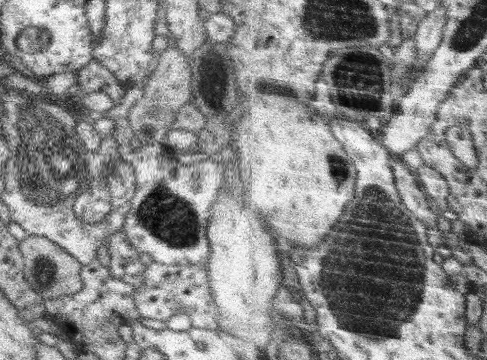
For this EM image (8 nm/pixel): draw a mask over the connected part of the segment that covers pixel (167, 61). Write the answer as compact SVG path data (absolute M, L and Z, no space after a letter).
M176 46L167 47L164 51L157 53L152 68L153 75L142 83L144 95L130 108L128 118L139 142L163 144L175 120L176 110L191 99L192 70L188 58Z

